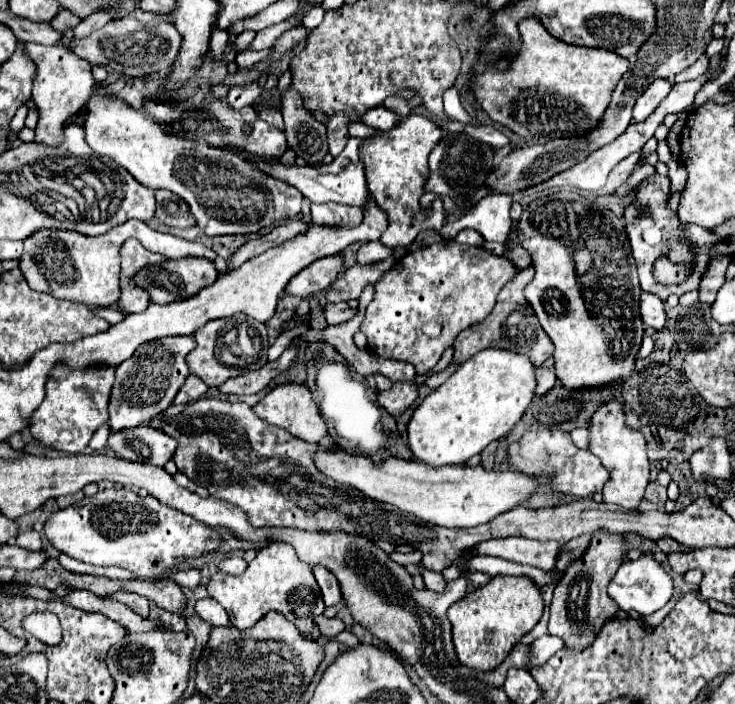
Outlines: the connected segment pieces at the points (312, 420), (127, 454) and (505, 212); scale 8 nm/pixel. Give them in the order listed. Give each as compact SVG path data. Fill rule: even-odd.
M284 383L284 385L276 385L264 399L260 399L254 407L254 413L268 421L270 425L278 425L286 431L290 431L292 435L296 435L298 439L304 439L308 443L320 443L326 435L326 423L312 399L312 393L308 391L306 385L298 385L298 383Z
M138 425L136 429L120 429L110 433L108 449L126 461L164 467L172 459L176 441L158 429Z
M490 193L482 197L460 221L445 223L440 231L444 240L453 240L460 229L472 227L476 229L484 241L506 243L508 233L512 229L510 219L512 197L504 193Z

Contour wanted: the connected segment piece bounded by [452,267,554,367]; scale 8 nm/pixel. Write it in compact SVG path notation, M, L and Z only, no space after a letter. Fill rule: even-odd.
M532 267L520 271L516 281L508 281L508 285L504 285L504 289L500 291L492 313L484 321L476 323L476 325L470 325L468 329L464 329L456 337L456 341L454 341L454 359L452 359L454 363L464 363L472 355L476 355L476 353L480 353L480 351L484 351L488 347L508 349L512 353L526 355L532 361L534 367L540 367L548 359L552 359L552 355L554 355L552 341L544 333L544 329L538 323L538 319L536 319L532 307L528 305L528 301L522 297L522 289L532 281L532 277L534 277L534 269Z

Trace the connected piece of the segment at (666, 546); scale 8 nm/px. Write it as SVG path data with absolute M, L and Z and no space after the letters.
M670 537L660 539L660 541L658 541L658 547L660 547L664 553L674 553L674 551L678 551L678 553L686 553L686 551L692 551L692 549L688 549L688 547L684 547L684 545L680 545L678 541L672 541Z

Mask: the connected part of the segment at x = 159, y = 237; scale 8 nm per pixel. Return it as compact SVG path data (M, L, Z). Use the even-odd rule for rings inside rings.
M126 221L124 225L118 225L110 229L104 235L98 237L88 237L76 231L58 231L58 229L42 229L28 237L24 241L24 255L20 257L20 269L28 281L28 285L34 291L44 291L50 293L58 299L66 301L76 301L88 307L112 307L120 299L120 285L118 285L118 275L120 275L120 247L126 239L136 237L140 243L164 255L166 259L182 259L182 257L206 257L208 261L214 261L216 253L202 243L192 243L182 237L158 233L150 229L142 221Z

